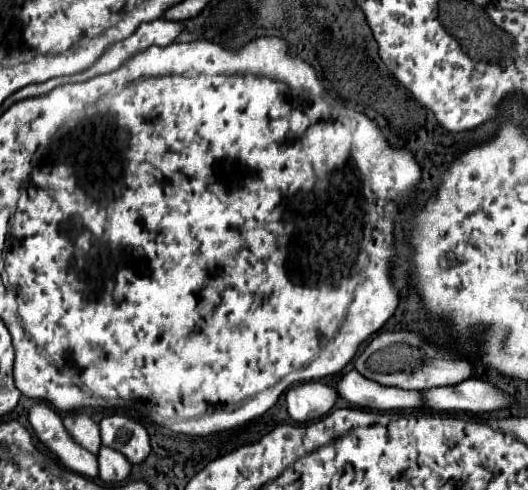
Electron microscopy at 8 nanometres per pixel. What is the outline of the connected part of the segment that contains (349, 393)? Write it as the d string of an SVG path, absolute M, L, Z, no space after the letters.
M357 370L347 372L335 386L337 394L345 398L349 404L363 408L363 410L379 410L379 412L389 412L389 410L401 410L401 408L419 408L423 406L421 402L421 392L413 390L397 390L389 386L381 386L373 380L363 378Z

